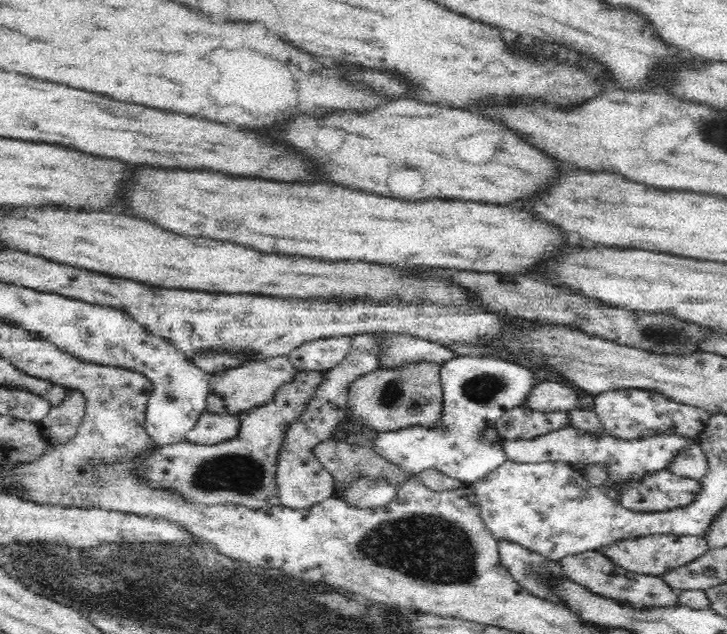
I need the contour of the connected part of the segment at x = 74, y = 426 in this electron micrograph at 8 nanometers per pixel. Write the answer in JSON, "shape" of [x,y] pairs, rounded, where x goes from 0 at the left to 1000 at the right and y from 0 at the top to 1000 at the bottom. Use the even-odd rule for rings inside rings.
{"shape":[[[94,612],[83,637],[67,647],[67,651],[52,670],[58,686],[65,686],[69,702],[85,700],[100,692],[118,656],[120,628],[109,615]]]}

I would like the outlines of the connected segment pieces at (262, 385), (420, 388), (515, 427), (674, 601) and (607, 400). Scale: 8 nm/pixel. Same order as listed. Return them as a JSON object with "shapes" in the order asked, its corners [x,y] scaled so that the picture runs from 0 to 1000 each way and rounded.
{"shapes":[[[[395,562],[370,565],[365,569],[338,569],[327,580],[292,588],[287,596],[287,615],[283,628],[283,648],[292,653],[330,656],[376,632],[385,609],[402,603],[409,584]]],[[[583,569],[546,582],[520,579],[486,603],[480,615],[480,653],[497,659],[520,683],[569,672],[601,677],[611,659],[605,590],[605,576]]],[[[722,637],[692,653],[681,669],[696,694],[729,694],[785,672],[783,648],[746,650]]],[[[823,869],[783,875],[768,885],[773,904],[784,915],[799,921],[817,937],[860,950],[869,956],[930,956],[935,953],[931,934],[911,910],[867,902],[839,885]]],[[[853,614],[817,625],[818,651],[828,664],[829,681],[850,691],[886,691],[900,685],[933,686],[956,692],[978,653],[963,644],[930,634],[916,623],[889,614]]]]}

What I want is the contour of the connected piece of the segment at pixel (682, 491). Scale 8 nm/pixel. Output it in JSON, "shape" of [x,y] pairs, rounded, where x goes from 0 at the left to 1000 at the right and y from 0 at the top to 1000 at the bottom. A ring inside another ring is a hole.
{"shape":[[[916,740],[890,748],[879,762],[864,762],[856,771],[853,795],[873,808],[922,808],[957,792],[963,774],[964,754],[933,751]]]}

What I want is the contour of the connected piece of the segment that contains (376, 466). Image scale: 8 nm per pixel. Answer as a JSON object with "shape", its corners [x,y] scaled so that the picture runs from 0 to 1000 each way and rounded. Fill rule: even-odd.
{"shape":[[[451,692],[432,705],[431,715],[446,738],[457,746],[458,756],[468,768],[479,768],[487,754],[532,754],[536,760],[549,760],[550,765],[561,757],[561,749],[553,746],[553,740],[520,718],[512,703],[462,699],[459,692]]]}

